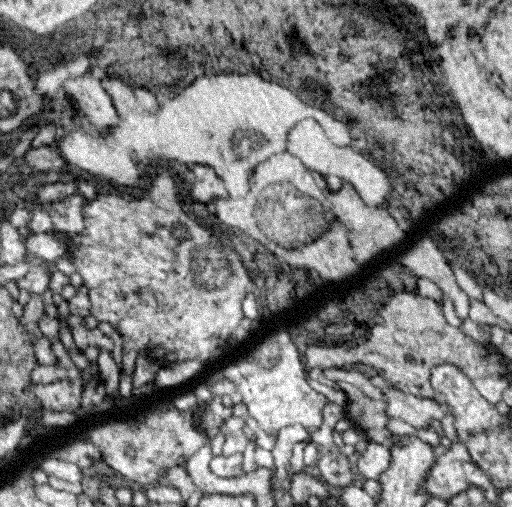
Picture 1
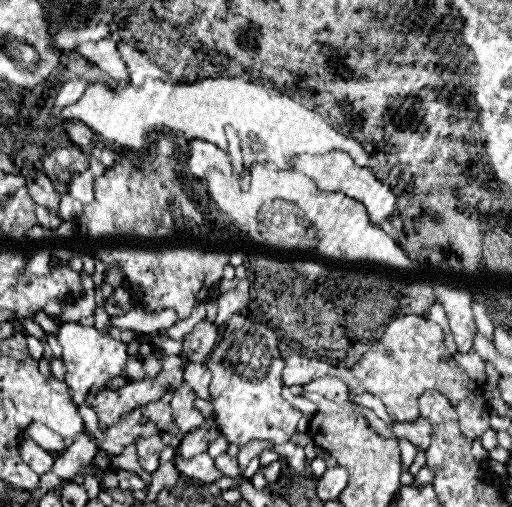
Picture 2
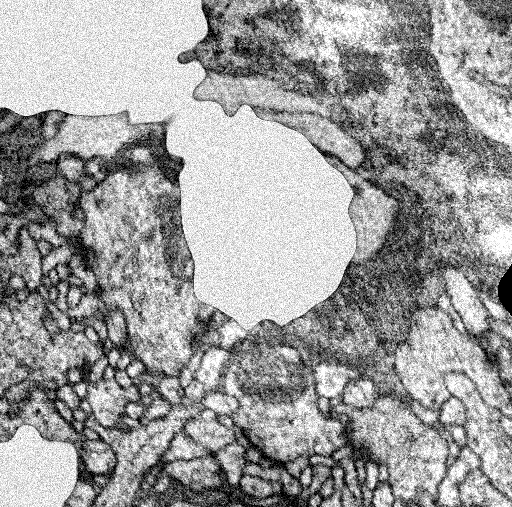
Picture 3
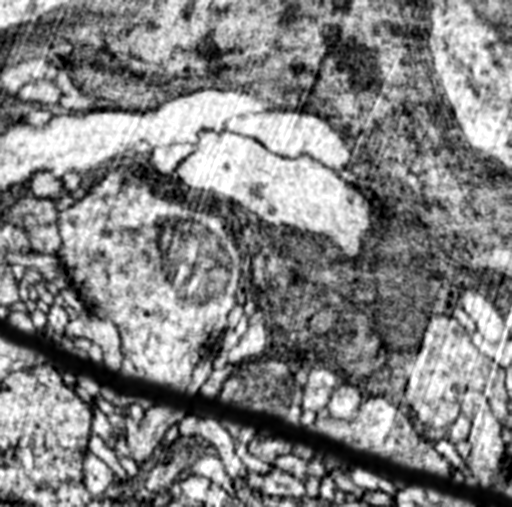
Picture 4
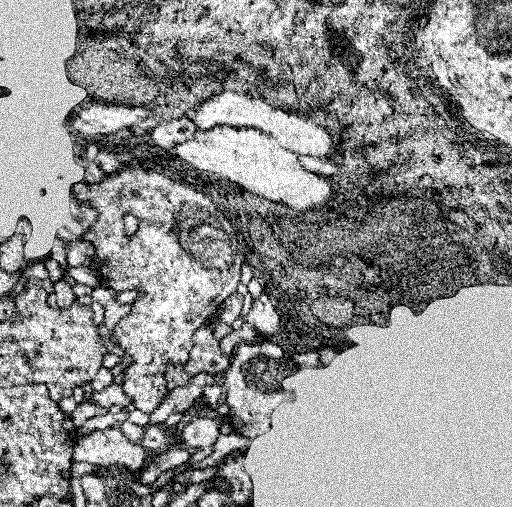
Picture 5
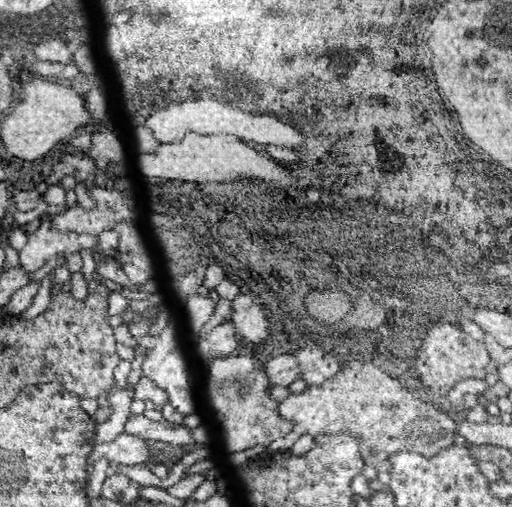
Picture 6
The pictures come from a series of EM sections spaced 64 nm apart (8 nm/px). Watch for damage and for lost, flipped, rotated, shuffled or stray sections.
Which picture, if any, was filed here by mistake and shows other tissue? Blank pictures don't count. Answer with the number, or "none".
none

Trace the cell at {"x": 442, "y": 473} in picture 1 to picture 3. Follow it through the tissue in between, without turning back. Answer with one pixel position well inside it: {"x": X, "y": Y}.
{"x": 478, "y": 492}

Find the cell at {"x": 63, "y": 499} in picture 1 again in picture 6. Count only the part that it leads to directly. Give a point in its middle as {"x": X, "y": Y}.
{"x": 119, "y": 489}

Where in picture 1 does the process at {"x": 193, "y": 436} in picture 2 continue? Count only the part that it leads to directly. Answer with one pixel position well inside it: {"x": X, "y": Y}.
{"x": 236, "y": 443}

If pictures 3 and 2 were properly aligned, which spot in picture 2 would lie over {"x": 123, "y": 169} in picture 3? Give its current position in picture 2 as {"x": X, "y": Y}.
{"x": 136, "y": 158}

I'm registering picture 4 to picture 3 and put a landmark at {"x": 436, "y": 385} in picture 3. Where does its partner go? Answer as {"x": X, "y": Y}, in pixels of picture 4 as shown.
{"x": 441, "y": 402}

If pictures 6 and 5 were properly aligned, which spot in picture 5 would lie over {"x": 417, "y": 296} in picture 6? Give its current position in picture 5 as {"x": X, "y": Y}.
{"x": 441, "y": 284}

